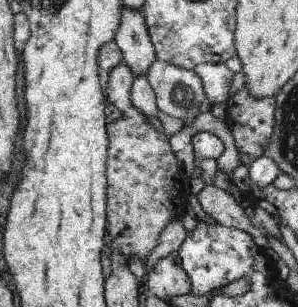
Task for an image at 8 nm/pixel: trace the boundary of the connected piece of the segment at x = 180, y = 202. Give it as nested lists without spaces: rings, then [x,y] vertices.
[[[122,61],[115,69],[104,76],[105,96],[115,108],[121,111],[121,118],[106,126],[108,134],[107,154],[107,221],[106,251],[118,251],[127,260],[136,256],[145,263],[145,259],[160,244],[160,235],[175,219],[183,218],[192,195],[190,180],[184,170],[179,167],[177,158],[170,146],[170,138],[164,132],[155,130],[146,117],[132,106],[131,90],[134,82],[131,70]]]

